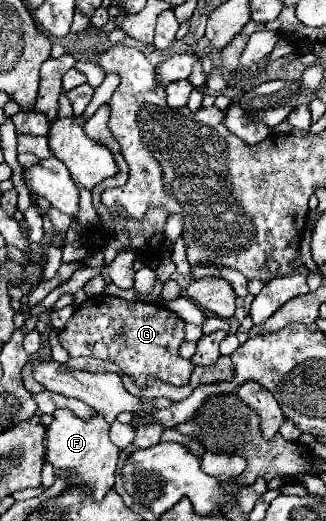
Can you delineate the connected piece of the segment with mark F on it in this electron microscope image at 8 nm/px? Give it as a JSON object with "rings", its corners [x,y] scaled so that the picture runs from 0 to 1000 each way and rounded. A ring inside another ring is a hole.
{"rings":[[[175,785],[163,793],[163,812],[144,820],[144,885],[163,889],[175,904],[224,900],[230,908],[248,908],[242,931],[279,931],[291,946],[285,954],[310,962],[347,935],[365,889],[365,858],[334,843],[334,812],[316,793],[285,793],[285,800],[261,808],[212,785]]]}

